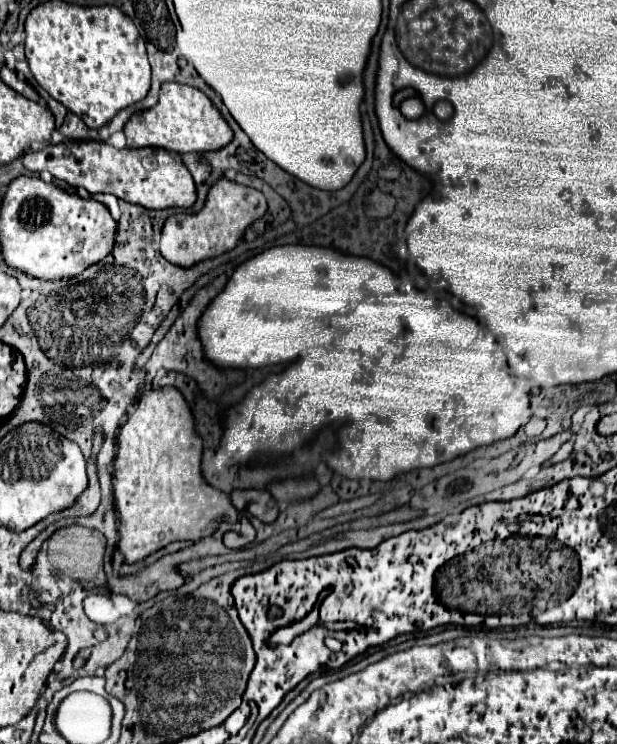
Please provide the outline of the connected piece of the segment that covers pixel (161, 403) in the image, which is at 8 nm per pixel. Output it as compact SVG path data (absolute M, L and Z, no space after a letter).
M145 387L135 405L133 415L119 429L117 435L117 457L113 461L113 495L115 511L119 519L119 541L117 551L125 557L125 563L137 563L151 553L163 549L173 541L199 541L213 535L221 521L235 523L237 509L233 507L229 495L213 489L205 483L201 475L201 437L195 431L193 413L175 387L151 389Z

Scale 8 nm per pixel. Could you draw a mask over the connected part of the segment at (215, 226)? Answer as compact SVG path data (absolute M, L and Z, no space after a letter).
M219 179L209 195L207 195L207 203L205 207L195 213L195 215L171 215L163 227L161 233L161 255L179 267L193 267L197 265L197 261L205 261L205 259L213 259L217 255L223 255L231 249L237 247L237 243L241 241L245 229L261 219L267 213L267 203L263 193L259 193L257 189L251 187L243 187L239 183L227 181L227 179Z

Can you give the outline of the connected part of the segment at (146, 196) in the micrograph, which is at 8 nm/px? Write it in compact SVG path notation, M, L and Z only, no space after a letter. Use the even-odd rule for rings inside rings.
M71 141L61 145L47 145L41 151L29 151L23 155L23 165L35 173L49 171L55 179L67 181L73 187L83 187L89 193L111 193L127 203L135 203L145 209L189 209L197 199L191 173L177 155L165 149L115 149L101 141ZM145 157L157 159L157 171L147 171L143 167L141 161Z

